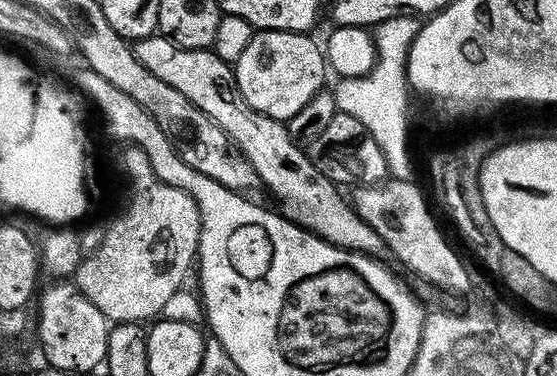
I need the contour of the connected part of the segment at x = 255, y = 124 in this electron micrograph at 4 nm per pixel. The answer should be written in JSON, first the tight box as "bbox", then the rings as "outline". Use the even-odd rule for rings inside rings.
{"bbox":[132,33,384,255],"outline":[[[160,33],[151,34],[146,39],[136,40],[132,44],[132,49],[137,60],[143,65],[143,69],[151,69],[151,73],[155,73],[155,77],[159,77],[159,81],[167,81],[167,85],[171,85],[171,89],[179,89],[179,93],[183,93],[183,97],[187,97],[187,101],[191,101],[200,111],[207,113],[207,117],[211,117],[211,121],[215,121],[227,132],[230,141],[236,144],[239,152],[250,161],[262,186],[265,189],[268,188],[279,201],[280,214],[284,215],[286,219],[313,232],[318,238],[325,239],[336,247],[360,251],[362,254],[377,255],[381,253],[379,251],[384,248],[382,238],[357,215],[346,198],[344,201],[339,193],[340,188],[315,168],[306,150],[292,137],[286,124],[265,116],[262,112],[257,112],[240,95],[234,68],[230,64],[222,61],[211,49],[203,51],[183,49],[174,45]]]}

